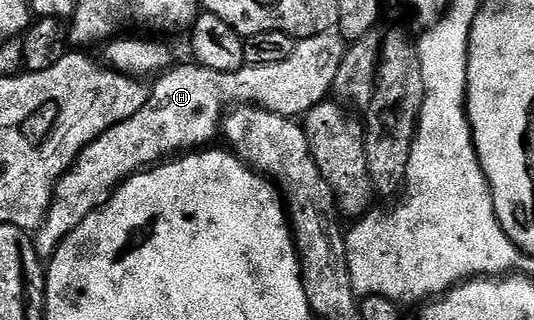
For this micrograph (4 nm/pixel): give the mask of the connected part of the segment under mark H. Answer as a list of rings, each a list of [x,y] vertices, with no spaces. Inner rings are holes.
[[[332,30],[299,40],[293,54],[289,54],[289,58],[285,58],[285,62],[277,62],[270,66],[244,64],[243,68],[236,72],[218,72],[217,70],[209,70],[198,62],[190,62],[191,64],[183,64],[180,68],[178,66],[168,68],[154,81],[155,88],[153,84],[145,106],[141,106],[141,110],[137,110],[137,114],[133,114],[133,118],[105,130],[105,134],[101,134],[87,146],[76,158],[71,169],[60,178],[43,225],[33,236],[37,254],[41,258],[49,258],[53,255],[59,249],[59,243],[74,228],[81,226],[81,222],[85,222],[85,218],[89,218],[89,214],[93,214],[101,207],[114,194],[115,189],[130,176],[135,176],[168,158],[175,158],[180,154],[190,153],[192,150],[206,149],[214,141],[211,139],[220,135],[223,117],[232,106],[254,106],[282,116],[306,117],[311,109],[324,103],[332,95],[337,70],[341,70],[344,51],[343,37],[339,35],[338,31]]]

